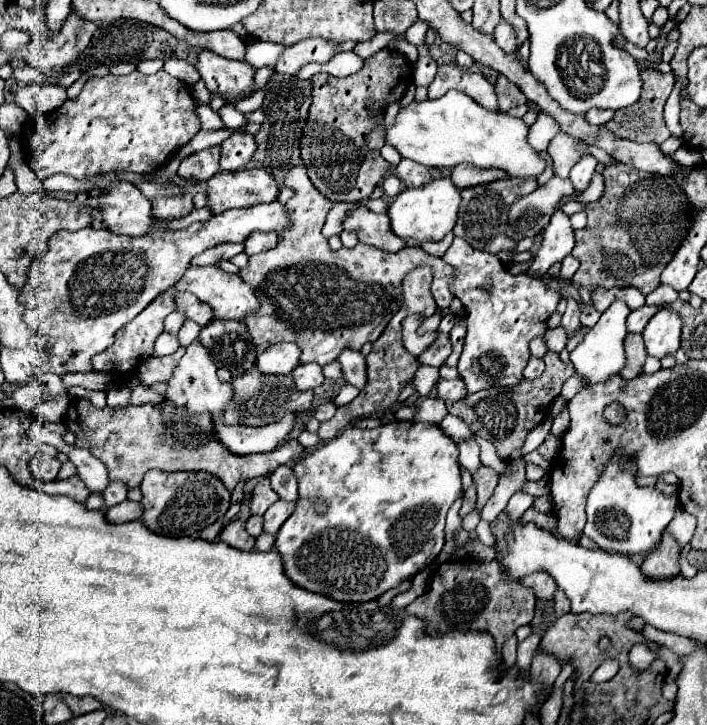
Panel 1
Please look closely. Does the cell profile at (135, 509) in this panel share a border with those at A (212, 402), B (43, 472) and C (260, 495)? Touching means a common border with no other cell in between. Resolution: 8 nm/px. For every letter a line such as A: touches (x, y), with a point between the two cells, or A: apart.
A: apart
B: apart
C: apart

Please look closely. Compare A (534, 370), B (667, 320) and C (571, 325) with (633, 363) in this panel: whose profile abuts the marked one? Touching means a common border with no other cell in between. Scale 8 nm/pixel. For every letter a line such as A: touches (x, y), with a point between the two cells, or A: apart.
A: apart
B: touches (644, 344)
C: apart

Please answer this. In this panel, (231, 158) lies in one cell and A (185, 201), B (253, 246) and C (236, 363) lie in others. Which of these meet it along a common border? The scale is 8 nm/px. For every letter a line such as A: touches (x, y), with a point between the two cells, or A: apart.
A: apart
B: apart
C: apart

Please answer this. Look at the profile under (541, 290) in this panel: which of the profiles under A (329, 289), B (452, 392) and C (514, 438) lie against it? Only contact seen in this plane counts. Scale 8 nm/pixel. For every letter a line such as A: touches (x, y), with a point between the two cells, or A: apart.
A: touches (451, 275)
B: touches (465, 383)
C: touches (495, 386)

